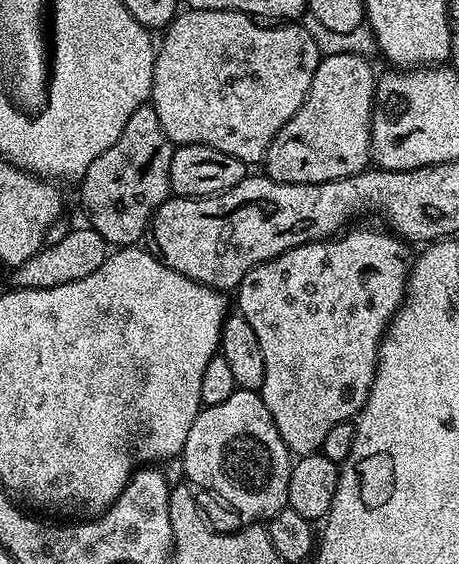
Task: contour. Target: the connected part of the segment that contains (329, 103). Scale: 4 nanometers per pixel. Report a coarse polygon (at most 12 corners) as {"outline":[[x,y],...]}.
{"outline":[[321,58],[264,154],[267,178],[329,183],[369,166],[378,75]]}

